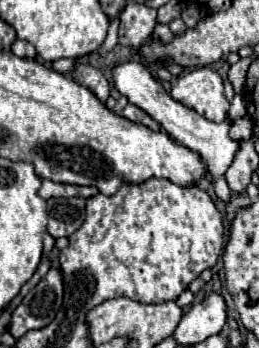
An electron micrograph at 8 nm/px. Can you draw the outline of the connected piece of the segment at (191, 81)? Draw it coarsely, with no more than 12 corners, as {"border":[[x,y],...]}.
{"border":[[210,68],[178,76],[170,96],[212,122],[230,102]]}

